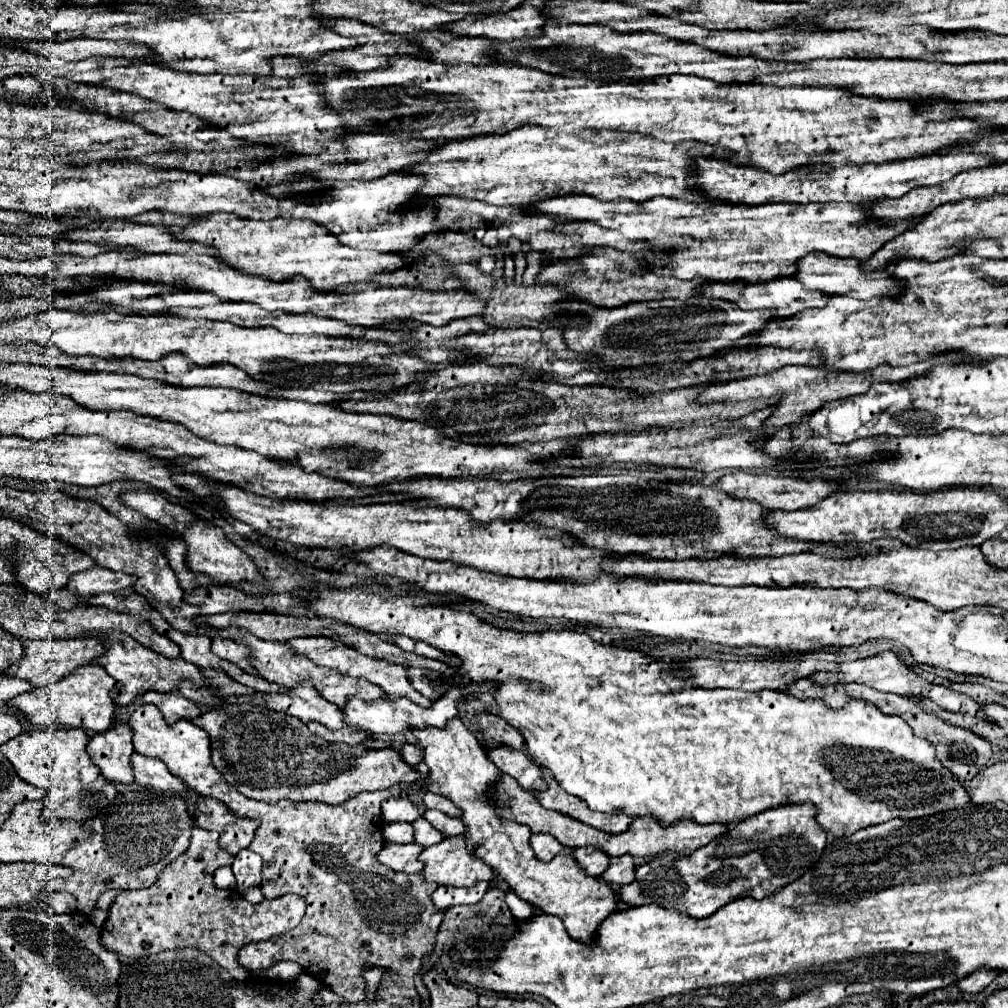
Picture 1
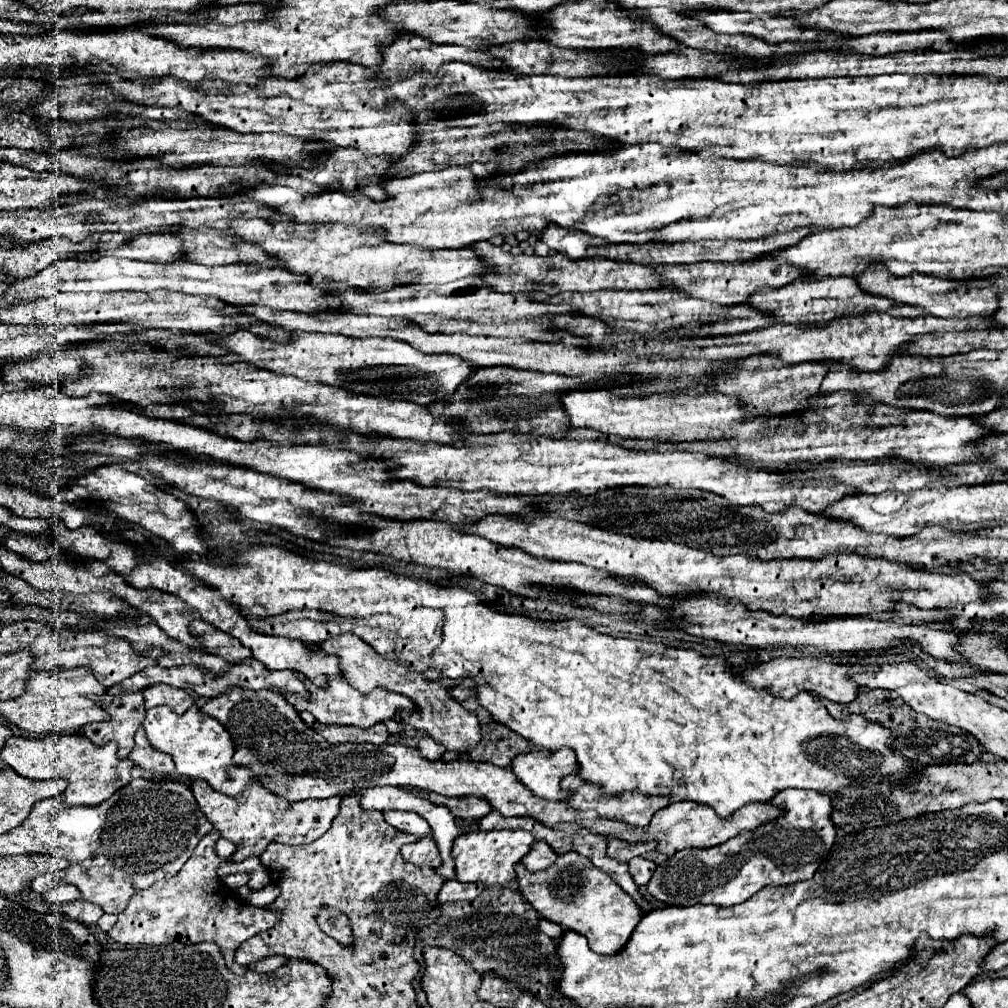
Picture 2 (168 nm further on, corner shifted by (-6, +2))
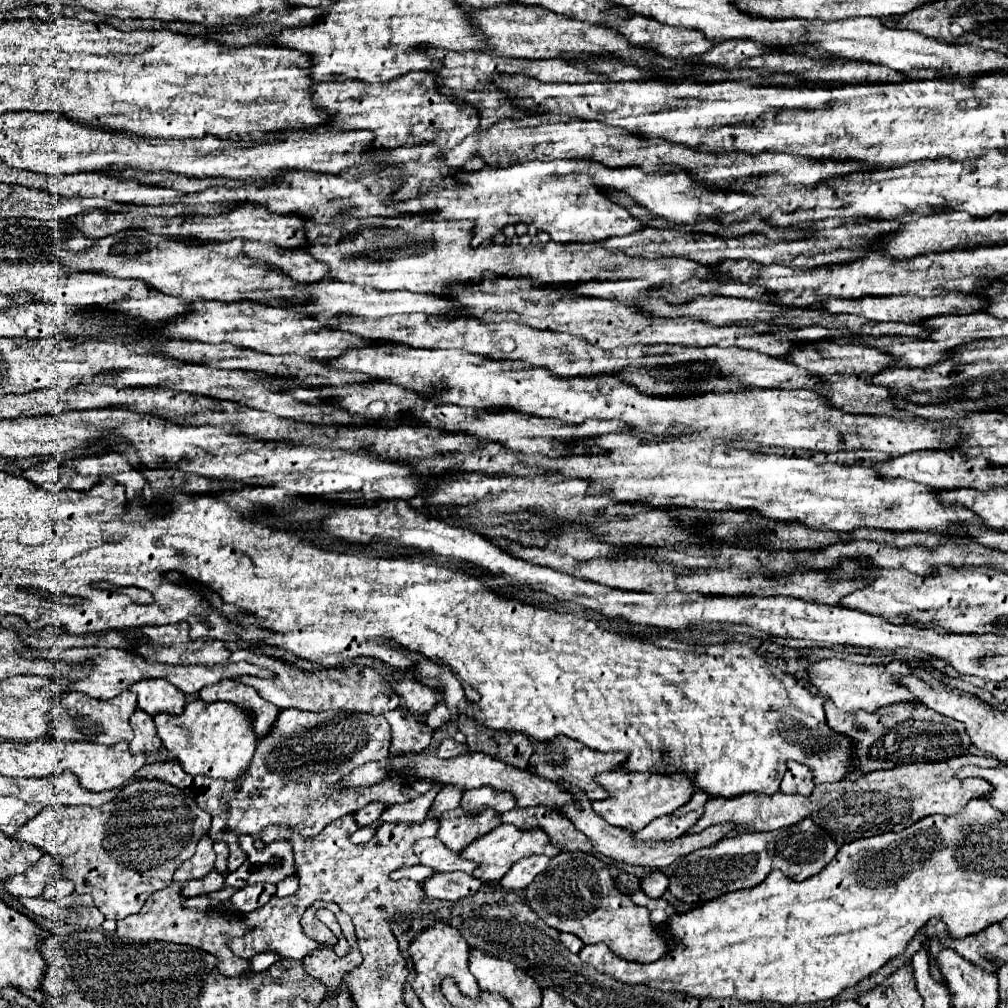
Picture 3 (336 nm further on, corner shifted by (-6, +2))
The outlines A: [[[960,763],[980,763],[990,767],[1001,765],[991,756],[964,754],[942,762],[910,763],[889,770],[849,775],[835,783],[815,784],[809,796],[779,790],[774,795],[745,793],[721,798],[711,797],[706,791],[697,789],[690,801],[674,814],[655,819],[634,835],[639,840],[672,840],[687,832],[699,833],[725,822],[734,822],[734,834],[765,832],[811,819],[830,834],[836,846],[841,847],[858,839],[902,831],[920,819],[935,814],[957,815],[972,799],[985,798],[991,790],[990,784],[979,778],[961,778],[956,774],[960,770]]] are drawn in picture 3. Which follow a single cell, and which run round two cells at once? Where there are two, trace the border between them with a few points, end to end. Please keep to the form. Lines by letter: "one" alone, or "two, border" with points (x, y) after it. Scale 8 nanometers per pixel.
A: two, border (712, 797), (704, 804), (703, 812), (689, 831)

